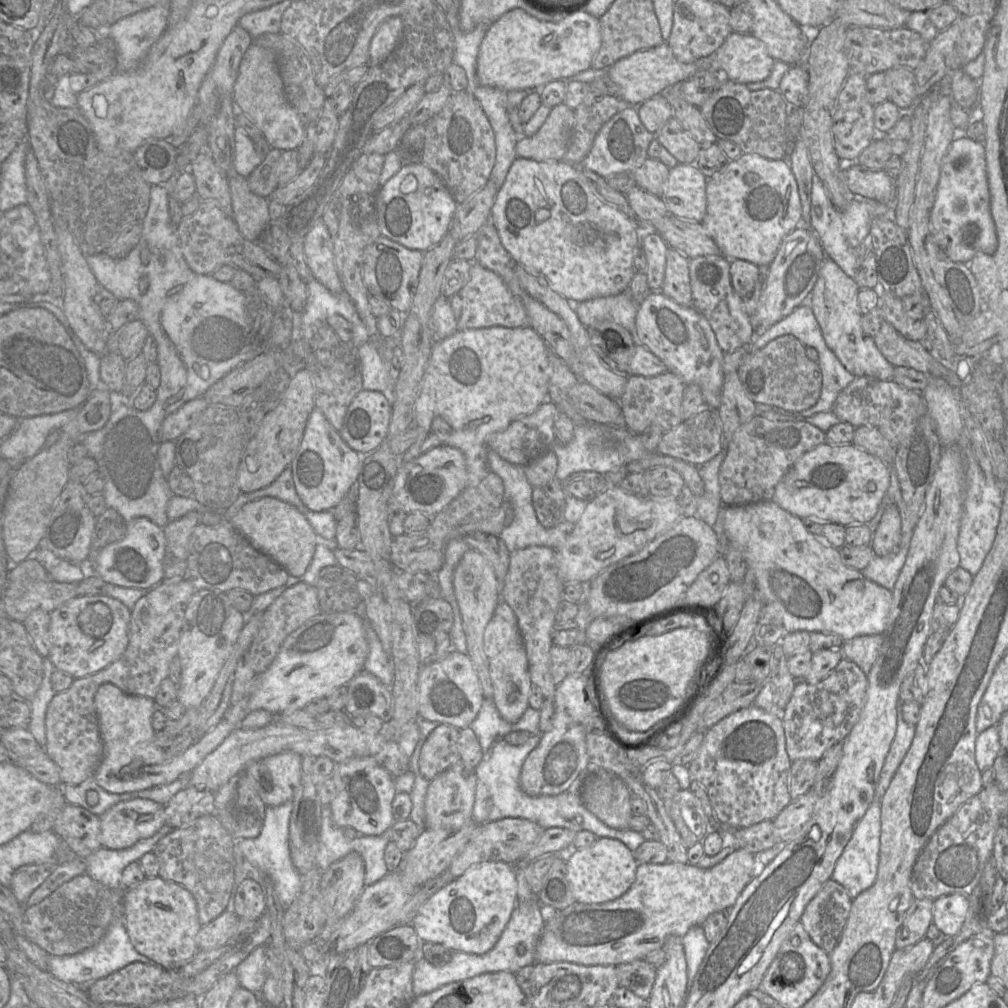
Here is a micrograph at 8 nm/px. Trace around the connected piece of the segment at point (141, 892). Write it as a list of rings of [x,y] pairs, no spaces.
[[[159,876],[145,878],[138,885],[125,889],[123,897],[125,928],[135,950],[165,970],[178,970],[199,950],[196,935],[202,927],[198,920],[197,904],[193,895],[182,885]]]

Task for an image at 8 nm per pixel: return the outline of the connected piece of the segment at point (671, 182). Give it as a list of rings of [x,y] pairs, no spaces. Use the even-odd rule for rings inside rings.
[[[680,164],[669,170],[660,195],[668,213],[682,220],[702,222],[707,207],[707,178],[696,164]]]

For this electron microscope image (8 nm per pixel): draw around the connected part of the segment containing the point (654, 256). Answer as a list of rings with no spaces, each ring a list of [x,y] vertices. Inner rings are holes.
[[[642,233],[640,248],[644,251],[647,269],[646,277],[652,291],[660,291],[665,275],[668,245],[658,233]]]

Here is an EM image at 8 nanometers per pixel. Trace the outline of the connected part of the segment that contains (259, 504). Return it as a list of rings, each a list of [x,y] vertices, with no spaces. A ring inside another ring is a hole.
[[[263,497],[245,504],[230,520],[257,550],[284,567],[290,575],[305,573],[315,552],[317,534],[295,506],[274,497]]]

